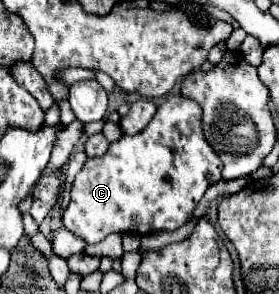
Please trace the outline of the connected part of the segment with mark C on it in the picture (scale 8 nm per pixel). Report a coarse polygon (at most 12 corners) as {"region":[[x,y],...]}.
{"region":[[169,95],[87,159],[65,227],[87,243],[185,225],[223,163]]}

